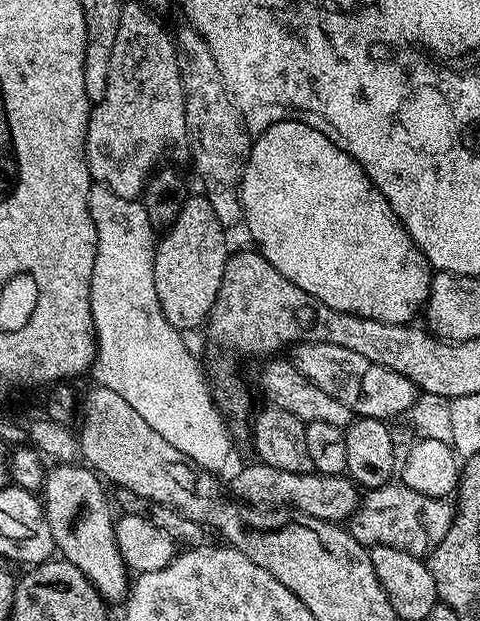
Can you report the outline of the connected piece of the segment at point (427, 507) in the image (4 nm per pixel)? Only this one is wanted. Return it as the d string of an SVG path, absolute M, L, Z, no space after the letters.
M386 484L365 490L360 495L359 505L348 519L347 531L366 548L390 546L408 554L425 556L440 544L449 531L454 509L454 503L445 498L423 496L400 484Z

